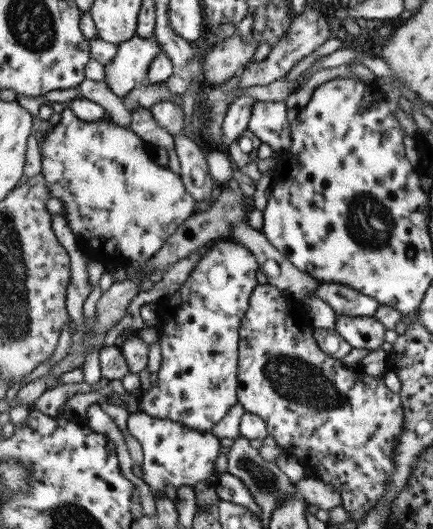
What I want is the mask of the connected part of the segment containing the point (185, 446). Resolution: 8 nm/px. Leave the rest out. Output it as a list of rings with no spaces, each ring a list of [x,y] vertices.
[[[136,412],[128,417],[128,432],[140,443],[144,451],[144,461],[142,466],[142,480],[151,487],[153,498],[157,493],[166,493],[168,483],[174,485],[176,489],[182,485],[193,487],[198,481],[204,481],[211,475],[216,474],[216,461],[220,459],[220,454],[225,452],[225,448],[220,444],[220,438],[216,437],[212,431],[202,432],[190,429],[181,422],[171,419],[152,418],[146,412]]]

